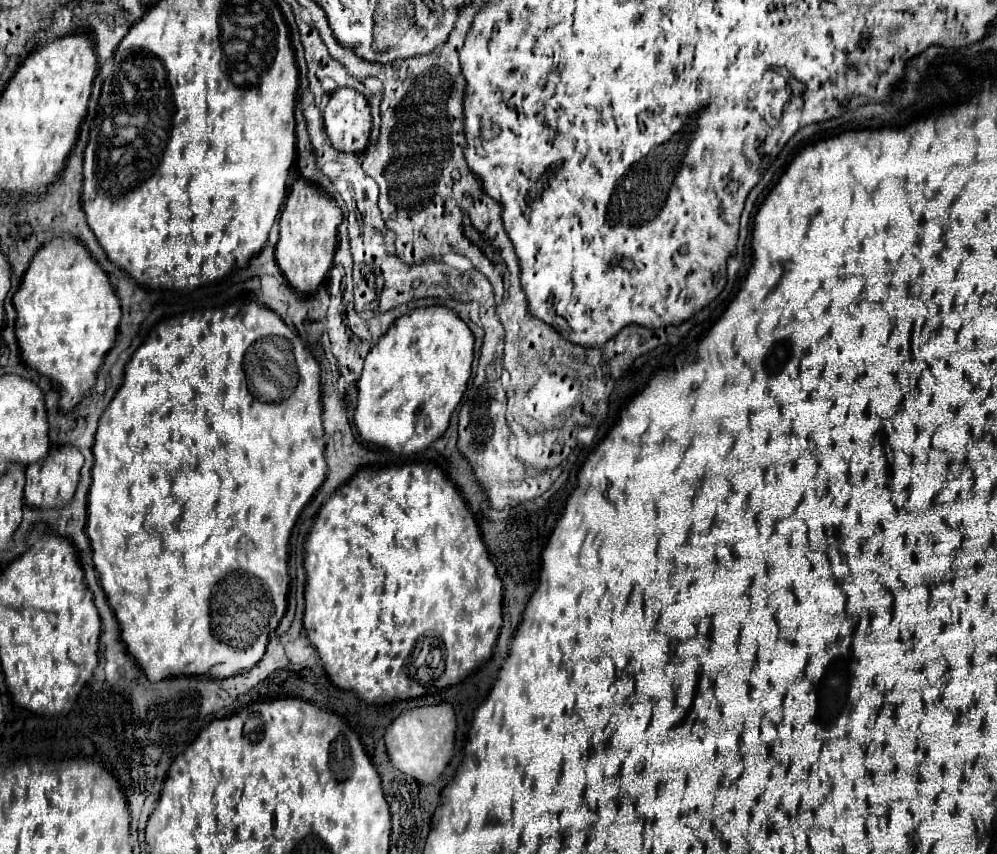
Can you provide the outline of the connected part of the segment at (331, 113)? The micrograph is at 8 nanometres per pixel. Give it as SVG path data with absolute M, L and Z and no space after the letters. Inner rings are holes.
M338 88L324 110L324 126L332 146L344 154L362 154L370 142L372 112L364 94Z

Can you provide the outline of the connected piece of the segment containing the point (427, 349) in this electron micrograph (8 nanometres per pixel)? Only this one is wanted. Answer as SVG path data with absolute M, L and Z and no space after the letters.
M426 306L400 316L364 360L362 378L358 382L358 406L354 414L354 424L360 436L368 442L386 446L396 454L414 454L424 450L446 432L450 416L466 392L466 384L472 374L472 360L474 334L454 310L444 306Z

